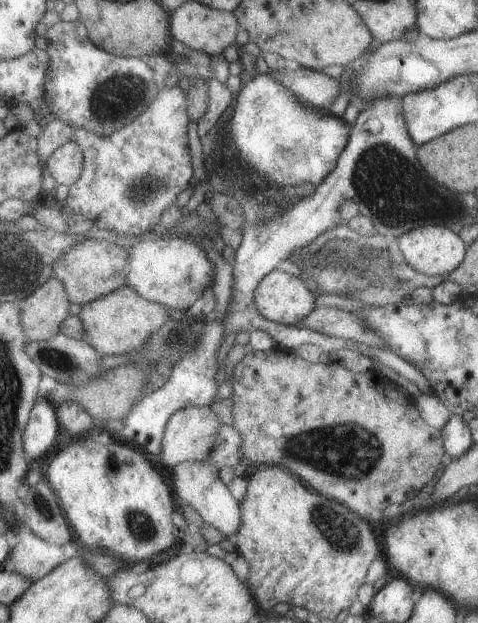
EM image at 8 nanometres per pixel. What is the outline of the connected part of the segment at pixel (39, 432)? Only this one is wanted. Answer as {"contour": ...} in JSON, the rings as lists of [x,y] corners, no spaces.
{"contour":[[[45,392],[34,405],[30,426],[26,428],[24,438],[30,462],[46,454],[56,444],[58,432],[61,431],[57,410],[58,406],[47,398]]]}

